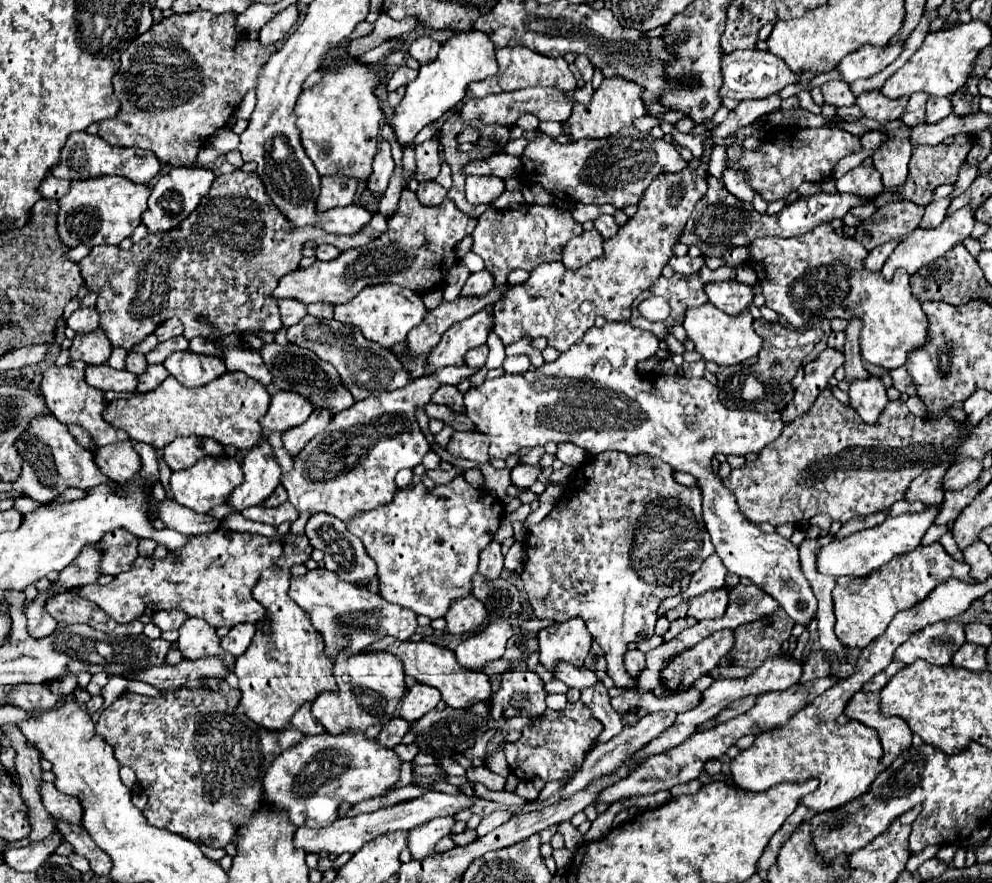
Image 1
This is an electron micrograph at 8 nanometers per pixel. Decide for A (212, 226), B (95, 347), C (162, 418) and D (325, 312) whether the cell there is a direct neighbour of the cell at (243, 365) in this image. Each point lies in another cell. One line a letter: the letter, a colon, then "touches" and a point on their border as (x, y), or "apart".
A: touches (227, 335)
B: apart
C: touches (249, 377)
D: apart

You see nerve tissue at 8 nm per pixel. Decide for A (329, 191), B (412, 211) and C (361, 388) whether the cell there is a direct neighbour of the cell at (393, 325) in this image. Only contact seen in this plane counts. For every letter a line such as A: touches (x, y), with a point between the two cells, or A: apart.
A: apart
B: touches (377, 284)
C: touches (361, 333)

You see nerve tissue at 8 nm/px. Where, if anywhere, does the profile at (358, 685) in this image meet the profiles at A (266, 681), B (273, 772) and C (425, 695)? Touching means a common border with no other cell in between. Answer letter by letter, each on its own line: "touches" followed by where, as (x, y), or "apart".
A: touches (335, 681)
B: touches (343, 731)
C: touches (402, 697)

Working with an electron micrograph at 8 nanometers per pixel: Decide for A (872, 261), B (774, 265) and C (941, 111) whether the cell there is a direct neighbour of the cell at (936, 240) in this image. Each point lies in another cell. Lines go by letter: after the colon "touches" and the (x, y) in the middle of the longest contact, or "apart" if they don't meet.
A: touches (890, 254)
B: touches (894, 273)
C: apart

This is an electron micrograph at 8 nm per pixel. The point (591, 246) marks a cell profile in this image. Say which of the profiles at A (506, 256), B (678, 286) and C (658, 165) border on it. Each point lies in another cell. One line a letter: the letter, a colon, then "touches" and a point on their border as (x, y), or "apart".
A: touches (565, 243)
B: apart
C: apart

